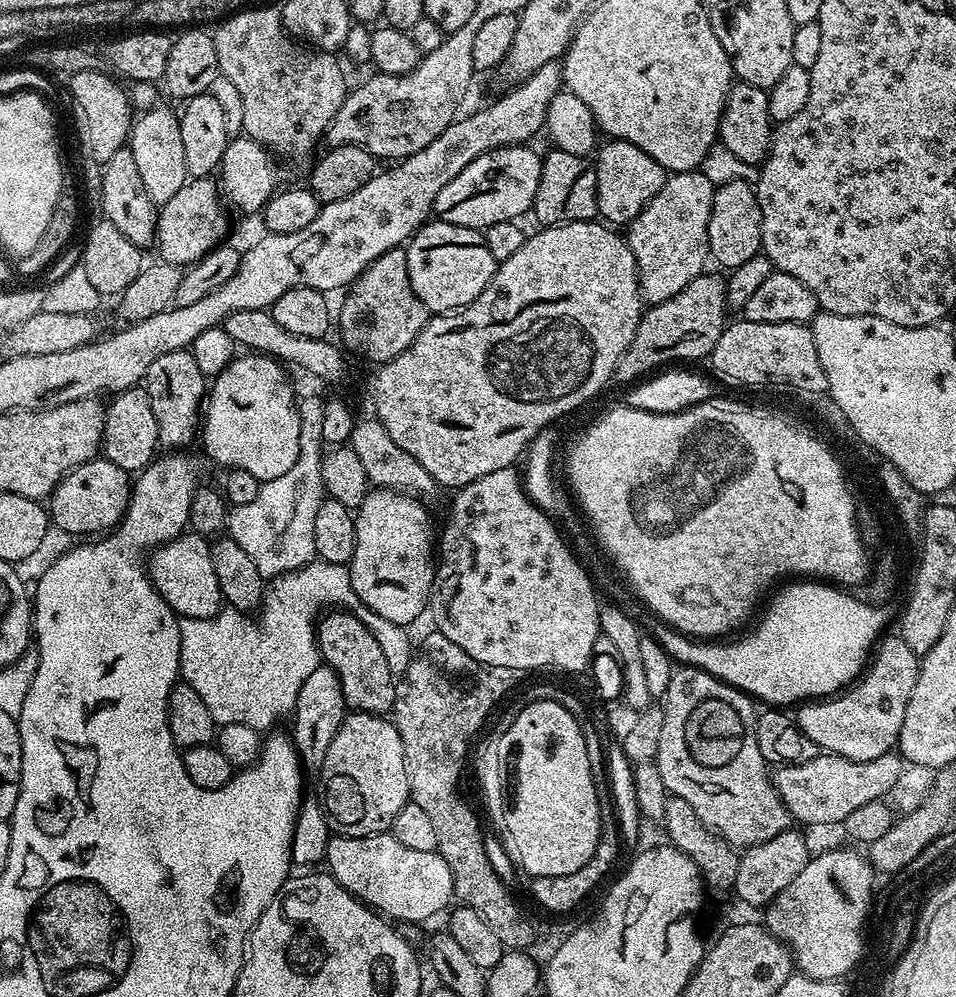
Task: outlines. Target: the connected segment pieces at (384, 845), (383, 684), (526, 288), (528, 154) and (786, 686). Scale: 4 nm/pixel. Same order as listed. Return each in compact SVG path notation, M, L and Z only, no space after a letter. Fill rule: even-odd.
M378 832L375 836L333 835L326 846L324 860L327 871L347 892L393 921L409 920L416 924L419 920L428 920L431 916L438 915L444 907L447 909L454 900L454 878L450 874L450 866L446 866L446 858L442 858L437 851L413 850L402 846L402 842L398 842L398 838L388 832Z
M328 610L319 617L316 625L316 645L320 647L320 659L338 674L338 682L342 682L344 703L351 711L365 712L375 716L387 717L394 706L397 677L386 663L386 654L382 654L382 646L378 646L374 634L362 626L359 615L352 610Z
M583 220L582 222L570 222L569 224L553 224L551 226L541 227L540 232L529 235L522 242L522 247L516 253L510 254L510 258L499 261L496 265L496 272L490 278L490 282L486 286L486 290L482 290L482 294L478 294L478 298L474 298L474 302L470 302L466 307L459 309L451 314L436 314L429 319L428 324L418 334L418 338L414 338L414 342L406 350L402 350L402 354L398 354L393 360L379 365L375 369L376 373L368 380L368 396L372 399L372 408L375 419L386 430L386 434L390 434L390 438L394 438L394 442L398 442L398 446L402 446L402 450L406 450L406 454L410 454L410 458L414 458L414 462L426 469L426 474L430 474L430 478L434 478L437 485L441 489L452 488L451 490L459 490L467 486L470 482L474 482L478 478L482 478L482 474L494 474L494 470L502 470L503 468L513 467L528 451L529 444L539 434L543 428L555 425L559 416L564 416L567 412L572 412L575 408L580 408L587 402L591 396L596 396L616 375L616 367L622 358L622 354L626 354L626 346L630 346L630 342L634 338L634 332L638 330L638 322L642 315L642 297L640 294L640 269L636 267L636 259L630 250L627 239L623 235L620 236L619 231L613 230L607 223L597 222L596 220Z
M523 144L482 153L462 174L442 186L436 199L435 219L477 230L494 226L494 222L519 221L520 215L527 213L536 200L541 163L541 153Z
M792 582L768 604L760 625L749 636L741 638L737 644L720 644L724 642L701 642L696 638L685 636L676 640L676 631L668 626L660 626L654 632L656 640L668 651L673 661L684 666L701 668L717 680L736 688L740 692L765 700L768 706L799 705L812 702L817 698L828 698L841 690L847 689L865 671L874 649L881 639L888 616L883 607L863 604L855 599L851 591L828 582Z

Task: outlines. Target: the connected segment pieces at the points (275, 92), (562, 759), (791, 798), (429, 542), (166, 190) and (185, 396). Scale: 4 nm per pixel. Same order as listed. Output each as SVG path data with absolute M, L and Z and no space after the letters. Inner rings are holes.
M253 6L245 8L243 12L234 12L215 25L211 37L214 54L218 58L219 75L230 78L230 83L242 97L243 135L257 140L277 157L285 156L288 160L306 159L315 150L316 143L327 133L334 114L338 114L350 91L350 83L344 77L339 62L335 60L337 57L330 52L313 50L289 36L275 7Z
M542 700L534 702L530 706L526 706L524 716L517 718L516 728L512 728L512 732L508 732L508 736L504 736L504 748L500 748L500 752L508 752L512 761L516 764L516 780L512 780L512 796L507 796L503 801L506 808L508 808L508 813L504 816L504 828L508 831L508 836L512 839L517 854L520 855L521 866L528 871L527 875L529 877L561 876L562 874L574 874L574 870L582 870L582 866L586 866L586 862L590 862L590 854L594 854L594 850L600 841L600 807L590 774L590 760L586 754L586 742L584 741L584 735L580 733L580 720L573 717L570 711L564 709L558 701Z
M895 751L870 762L854 762L850 758L821 754L810 762L777 767L771 773L771 781L793 821L840 826L858 806L887 797L887 792L899 782L904 768L905 761Z
M373 489L356 510L355 548L348 565L351 588L360 604L368 605L376 614L404 627L427 611L435 580L436 529L425 504L417 497L392 489Z
M163 106L141 111L133 119L126 147L134 154L134 163L138 165L142 186L146 186L146 194L150 194L156 205L170 202L170 198L174 198L174 194L184 188L189 174L186 170L186 150L182 147L180 118L175 111L171 112Z
M191 351L162 354L162 358L154 358L150 370L146 370L142 387L150 398L150 407L154 409L154 418L158 418L158 434L160 443L165 449L180 450L187 440L197 439L198 429L202 424L202 401L206 396L206 378L202 370L198 370L198 362L194 362Z

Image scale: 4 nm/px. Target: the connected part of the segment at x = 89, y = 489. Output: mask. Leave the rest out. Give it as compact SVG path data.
M97 458L88 460L60 479L60 485L52 491L50 497L50 520L64 532L80 536L83 532L104 534L115 529L124 511L128 509L128 500L132 496L132 484L129 473L122 471L114 462Z

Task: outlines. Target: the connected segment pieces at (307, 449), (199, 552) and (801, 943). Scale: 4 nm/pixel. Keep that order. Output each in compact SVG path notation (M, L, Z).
M312 396L308 400L301 399L297 405L299 430L294 466L275 480L263 481L258 497L233 507L228 513L226 532L229 539L246 551L258 572L268 580L292 572L316 556L314 521L326 496L321 470L325 445L322 438L324 401L322 396Z
M185 530L182 535L161 545L149 557L148 569L152 585L158 590L158 594L162 594L162 598L172 607L177 617L185 620L210 618L222 611L218 574L214 574L212 545L197 532Z
M847 847L824 852L821 856L813 855L802 874L798 874L798 878L794 878L794 882L790 882L790 886L786 886L786 890L782 890L782 894L778 894L762 912L762 923L768 933L788 947L795 967L815 980L840 980L853 971L852 961L860 952L861 917L870 916L868 903L872 900L874 869L861 853L860 856L856 853L859 851L855 847Z

